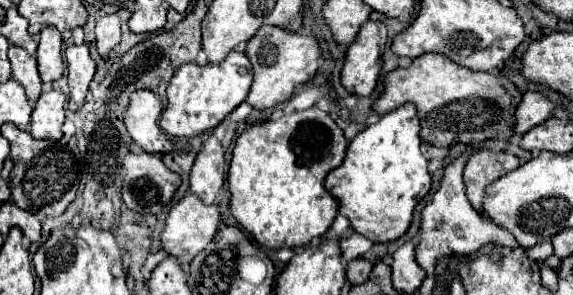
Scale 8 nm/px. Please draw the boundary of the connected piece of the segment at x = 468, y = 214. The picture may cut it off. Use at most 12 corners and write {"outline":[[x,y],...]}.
{"outline":[[468,145],[422,209],[416,261],[434,273],[440,257],[486,243],[518,245],[464,193]]}

